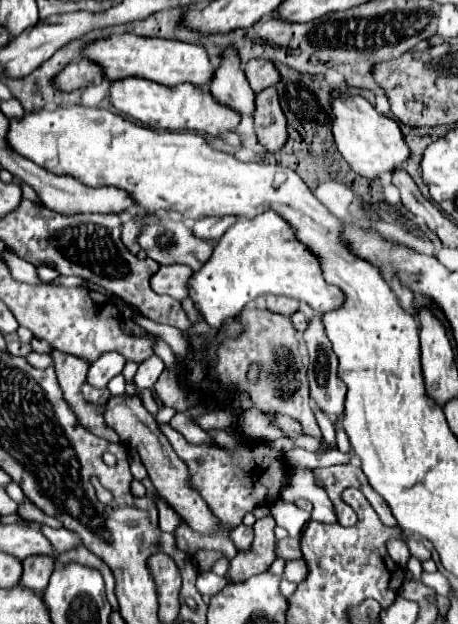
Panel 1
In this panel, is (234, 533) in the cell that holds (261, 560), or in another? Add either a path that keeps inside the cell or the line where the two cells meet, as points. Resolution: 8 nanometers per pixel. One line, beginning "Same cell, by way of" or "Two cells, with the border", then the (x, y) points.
Two cells, with the border (238, 551), (246, 553), (246, 551), (252, 549), (252, 543), (254, 540), (253, 527)

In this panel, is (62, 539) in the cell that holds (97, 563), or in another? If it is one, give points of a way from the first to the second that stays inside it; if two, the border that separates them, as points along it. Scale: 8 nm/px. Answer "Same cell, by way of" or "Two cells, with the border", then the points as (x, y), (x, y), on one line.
Two cells, with the border (56, 555), (65, 553), (66, 551), (69, 551), (70, 549), (77, 547), (81, 543)

